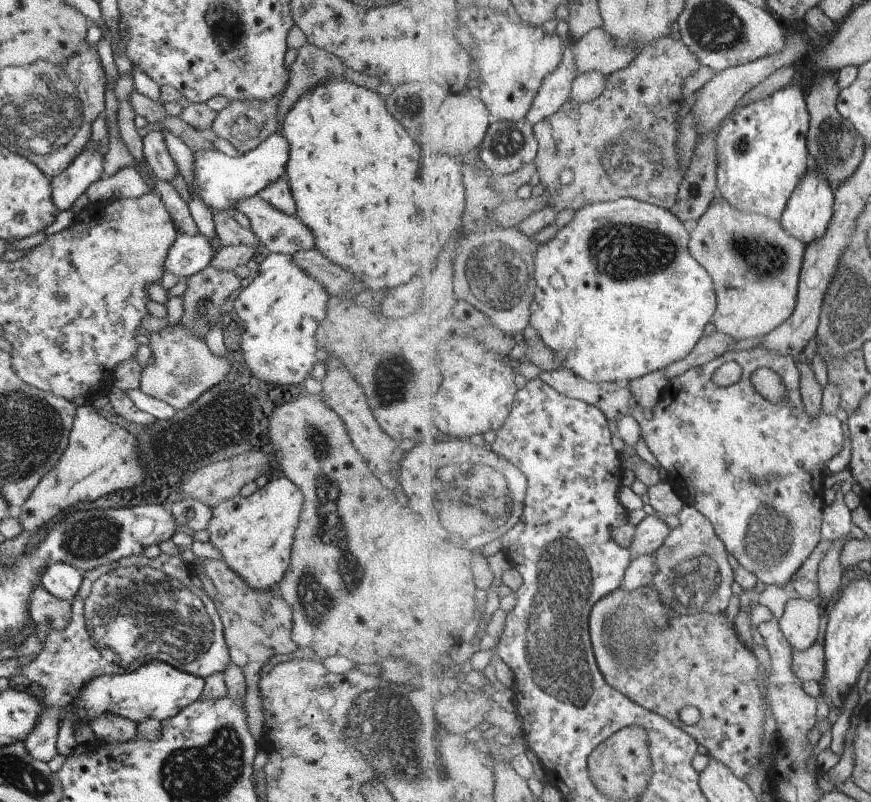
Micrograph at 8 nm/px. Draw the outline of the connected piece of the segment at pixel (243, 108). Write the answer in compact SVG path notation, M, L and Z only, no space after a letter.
M278 98L268 101L230 101L216 113L209 131L227 140L239 154L253 150L271 133L279 132L276 121Z

